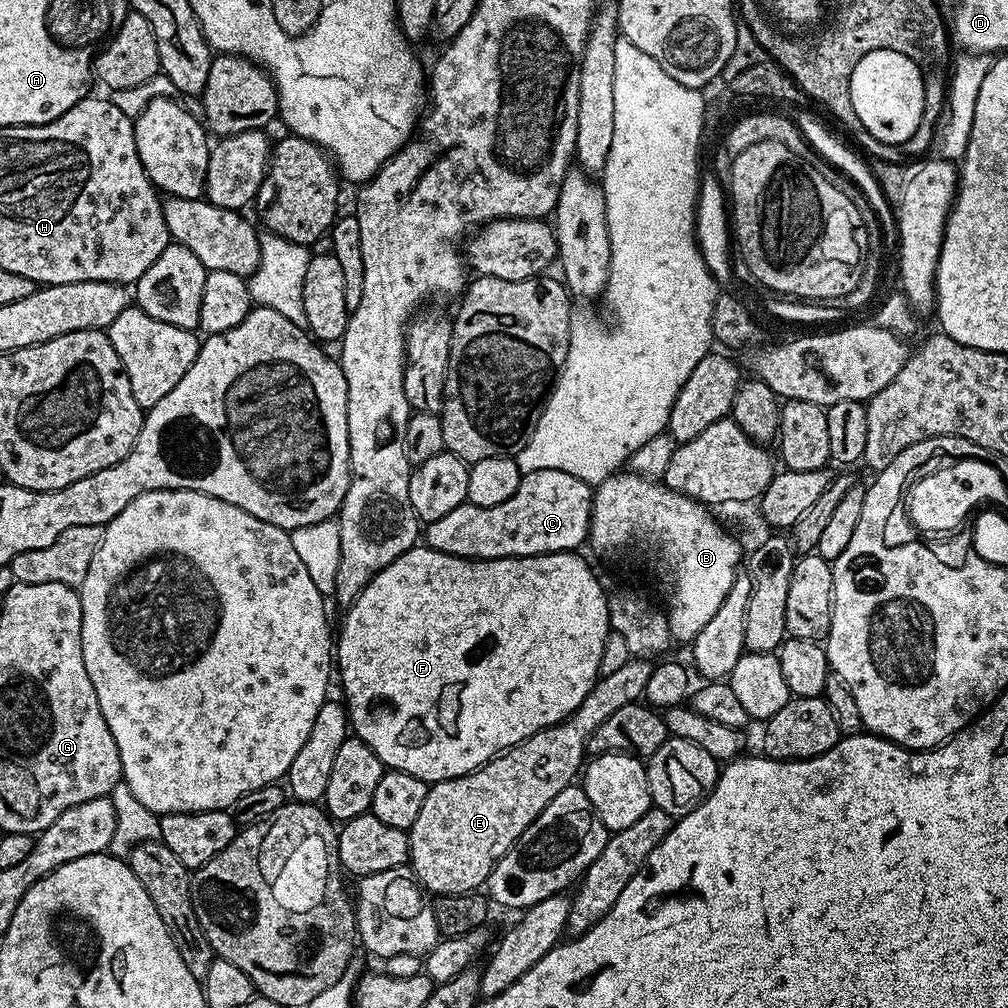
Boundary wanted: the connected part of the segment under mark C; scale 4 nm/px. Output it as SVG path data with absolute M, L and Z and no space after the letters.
M549 468L526 472L521 475L518 490L514 490L506 502L485 508L467 502L460 504L450 510L450 514L442 514L442 518L427 521L422 540L427 547L442 554L461 556L467 560L497 560L507 556L540 556L543 552L571 552L579 549L583 540L585 543L589 539L593 495L593 485L582 482L582 478L574 478L574 474Z

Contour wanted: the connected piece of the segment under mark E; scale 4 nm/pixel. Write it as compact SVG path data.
M648 658L628 659L626 666L614 670L614 674L600 676L590 694L586 694L582 706L578 706L578 710L574 710L564 720L551 724L541 732L535 732L530 738L509 748L507 752L492 757L481 768L476 768L465 776L435 781L429 787L426 803L418 813L414 826L407 829L408 858L415 879L429 893L437 892L440 898L461 896L483 889L496 861L502 858L502 854L506 854L506 850L510 850L510 846L514 846L514 842L526 830L526 826L530 826L530 822L534 822L534 818L542 814L544 807L560 791L569 787L575 781L572 780L575 776L577 779L586 760L588 739L595 734L598 726L622 706L637 703L643 697L653 667L653 661Z

